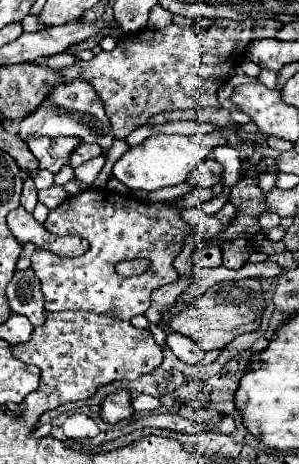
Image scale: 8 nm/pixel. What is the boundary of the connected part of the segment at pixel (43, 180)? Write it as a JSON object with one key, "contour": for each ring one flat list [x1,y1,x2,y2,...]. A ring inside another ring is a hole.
{"contour":[[36,170,36,172,30,172,28,176,36,182,36,188,38,188,38,190,48,188,48,186,54,184,54,174,48,172,48,170]]}

